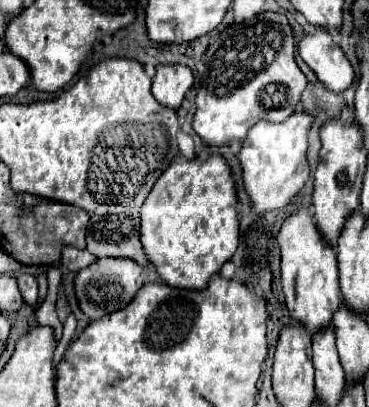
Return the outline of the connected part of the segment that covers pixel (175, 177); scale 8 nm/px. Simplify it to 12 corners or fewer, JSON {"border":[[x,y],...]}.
{"border":[[176,155],[140,209],[160,279],[206,289],[234,255],[222,155]]}

